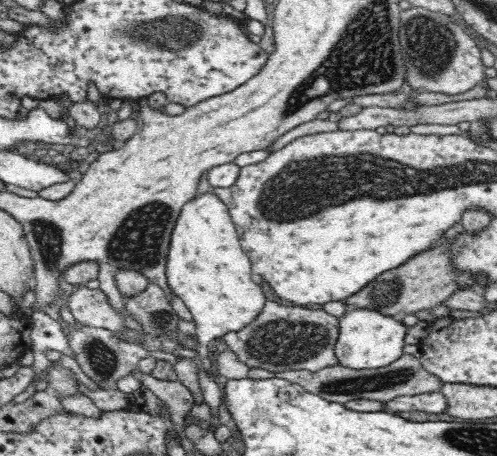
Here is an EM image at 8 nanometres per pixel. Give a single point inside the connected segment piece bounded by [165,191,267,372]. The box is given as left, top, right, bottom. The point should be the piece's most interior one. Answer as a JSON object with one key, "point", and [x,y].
{"point":[207,268]}

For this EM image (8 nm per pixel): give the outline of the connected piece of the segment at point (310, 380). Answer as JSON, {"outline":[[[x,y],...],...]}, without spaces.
{"outline":[[[403,353],[392,364],[380,368],[362,368],[356,370],[338,364],[321,368],[318,372],[309,370],[284,370],[272,372],[272,376],[289,380],[291,383],[304,387],[306,392],[317,394],[327,401],[348,404],[349,400],[367,398],[386,402],[399,396],[414,396],[429,392],[441,392],[443,382],[434,374],[430,374],[413,355]]]}

